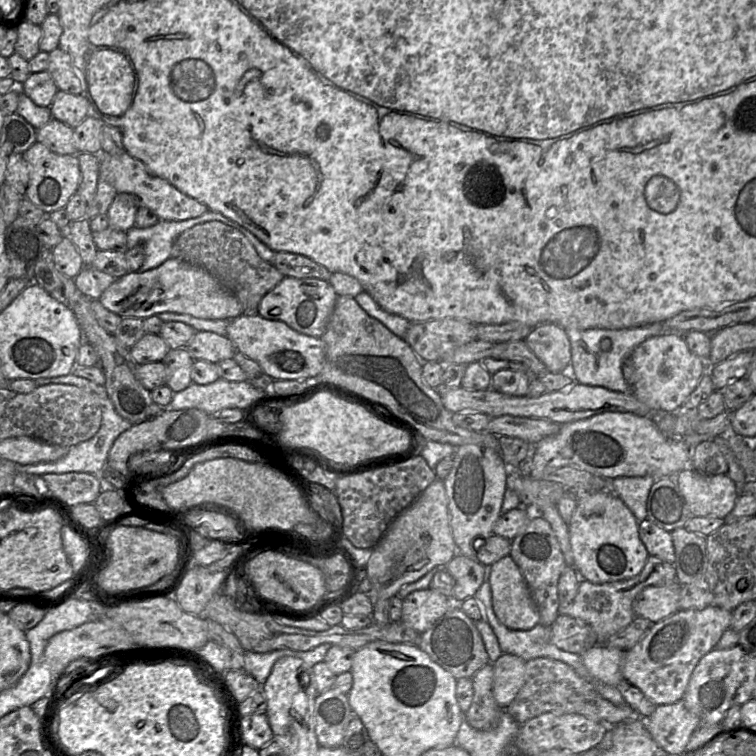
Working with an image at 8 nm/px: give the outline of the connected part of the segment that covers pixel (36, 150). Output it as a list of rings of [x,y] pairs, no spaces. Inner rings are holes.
[[[40,142],[34,143],[22,155],[29,169],[29,182],[23,197],[46,214],[64,208],[80,185],[81,171],[78,156],[54,153]]]

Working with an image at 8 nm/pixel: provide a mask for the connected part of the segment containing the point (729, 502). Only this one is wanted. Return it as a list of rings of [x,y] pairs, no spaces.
[[[691,467],[676,474],[675,480],[694,517],[725,519],[739,497],[735,483],[726,474],[704,475]]]

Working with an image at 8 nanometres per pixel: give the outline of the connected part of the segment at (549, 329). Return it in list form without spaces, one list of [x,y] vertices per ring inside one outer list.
[[[551,323],[541,324],[533,328],[524,341],[548,372],[568,372],[571,346],[562,327]]]

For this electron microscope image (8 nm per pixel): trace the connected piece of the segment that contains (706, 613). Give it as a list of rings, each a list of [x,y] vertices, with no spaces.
[[[706,607],[702,610],[679,610],[652,624],[641,640],[625,651],[621,667],[623,678],[656,706],[681,701],[700,659],[713,650],[724,632],[730,629],[731,620],[731,611]]]

